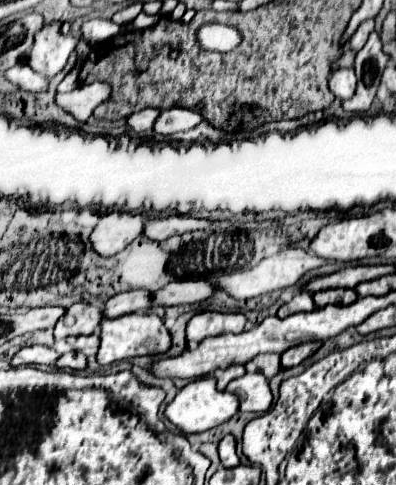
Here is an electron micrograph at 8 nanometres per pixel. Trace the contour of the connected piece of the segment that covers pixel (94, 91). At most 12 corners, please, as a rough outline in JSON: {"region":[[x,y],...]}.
{"region":[[92,82],[56,104],[84,124],[98,104],[110,98],[110,84]]}

